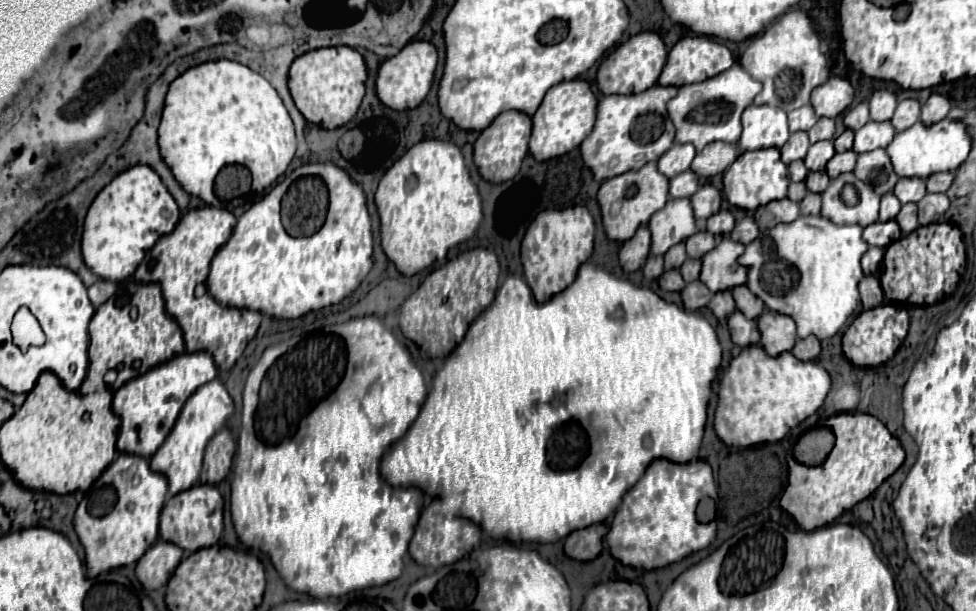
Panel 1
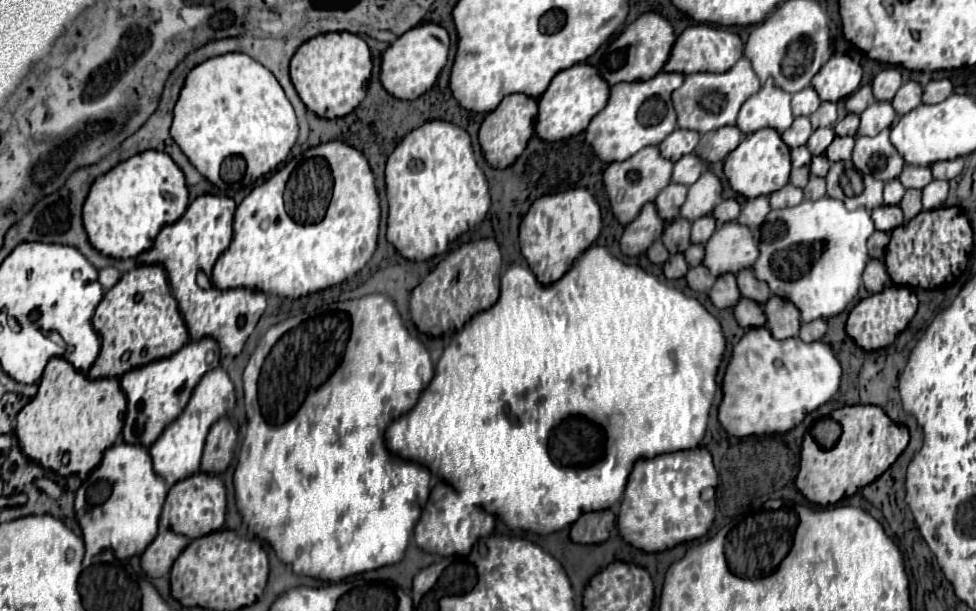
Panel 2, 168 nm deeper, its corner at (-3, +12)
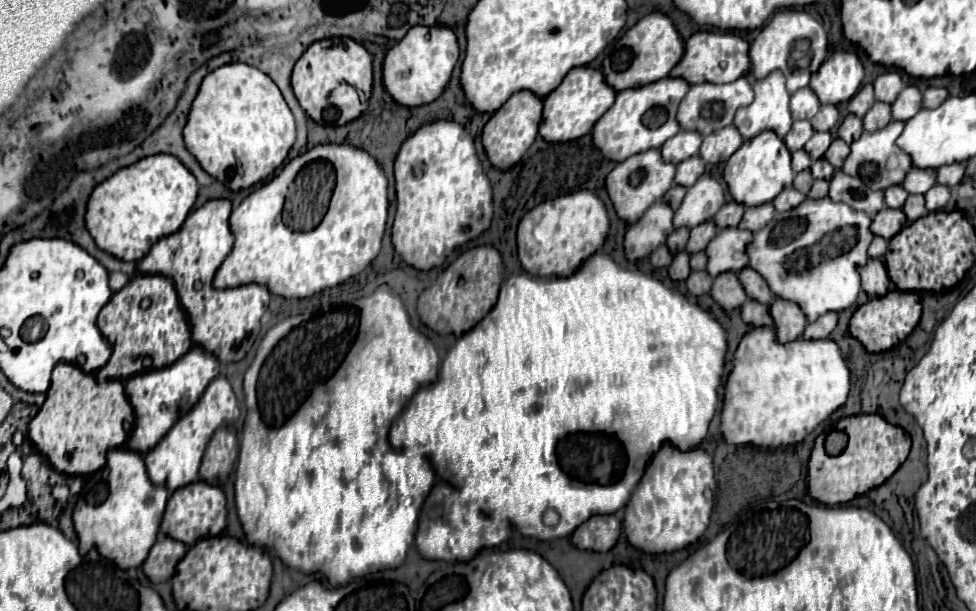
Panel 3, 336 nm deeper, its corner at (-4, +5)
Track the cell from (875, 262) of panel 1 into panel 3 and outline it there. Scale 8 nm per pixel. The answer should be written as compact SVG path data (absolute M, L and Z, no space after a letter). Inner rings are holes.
M874 236L870 248L868 248L868 256L870 258L884 258L888 252L888 240L882 236Z

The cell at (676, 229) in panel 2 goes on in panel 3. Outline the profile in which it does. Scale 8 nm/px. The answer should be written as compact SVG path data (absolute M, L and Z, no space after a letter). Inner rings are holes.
M678 228L678 230L674 230L674 232L668 236L668 240L666 240L666 246L670 248L670 252L672 252L672 254L676 254L676 252L682 252L682 250L686 248L688 236L690 236L690 230L688 230L688 228Z

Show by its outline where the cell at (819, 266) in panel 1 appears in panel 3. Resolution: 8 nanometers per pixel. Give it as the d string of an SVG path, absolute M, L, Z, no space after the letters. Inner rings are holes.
M828 196L820 200L806 198L798 208L776 212L770 224L754 234L750 248L746 248L750 268L764 276L776 296L796 302L808 322L814 322L826 310L842 312L856 304L860 292L858 266L866 264L866 250L874 238L870 222L872 218L864 212L832 202ZM848 226L856 228L856 238L840 238Z

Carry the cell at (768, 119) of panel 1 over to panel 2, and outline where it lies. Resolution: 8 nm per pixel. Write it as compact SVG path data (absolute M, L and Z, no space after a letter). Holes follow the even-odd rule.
M769 79L753 97L745 101L745 105L739 111L737 127L745 135L751 135L763 127L771 127L783 133L793 123L789 101L791 95L775 87Z

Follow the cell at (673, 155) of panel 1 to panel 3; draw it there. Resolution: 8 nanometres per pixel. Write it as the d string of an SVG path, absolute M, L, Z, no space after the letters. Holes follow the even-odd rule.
M680 130L676 136L664 142L662 146L662 158L670 164L680 164L682 160L698 154L698 148L702 144L702 136L698 132Z

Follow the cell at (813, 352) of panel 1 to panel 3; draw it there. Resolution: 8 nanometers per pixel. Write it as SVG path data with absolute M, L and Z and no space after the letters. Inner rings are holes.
M826 312L822 314L814 324L808 324L802 338L806 340L818 340L818 338L828 338L828 334L836 328L838 324L838 314L836 312Z

